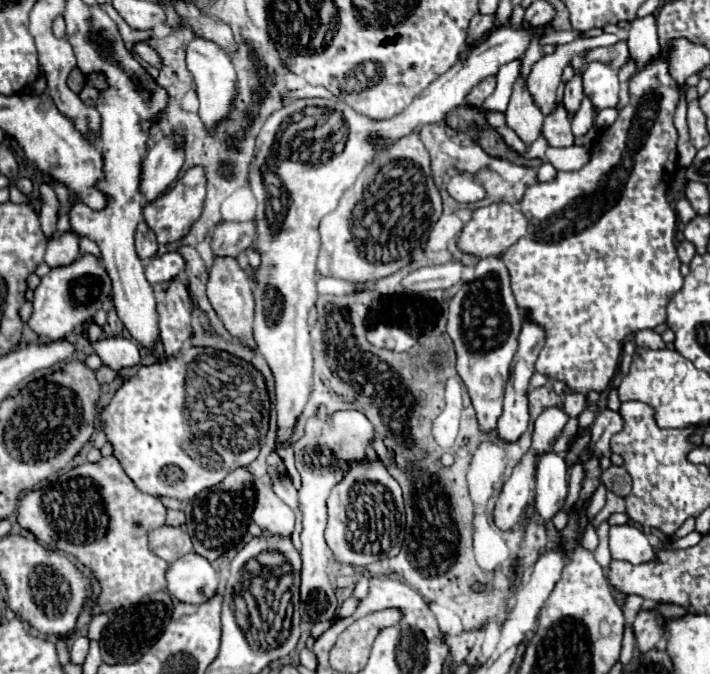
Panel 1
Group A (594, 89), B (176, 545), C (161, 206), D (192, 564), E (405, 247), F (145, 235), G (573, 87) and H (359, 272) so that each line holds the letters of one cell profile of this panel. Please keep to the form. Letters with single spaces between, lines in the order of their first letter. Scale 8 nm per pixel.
A
B
C
D
E H
F
G

